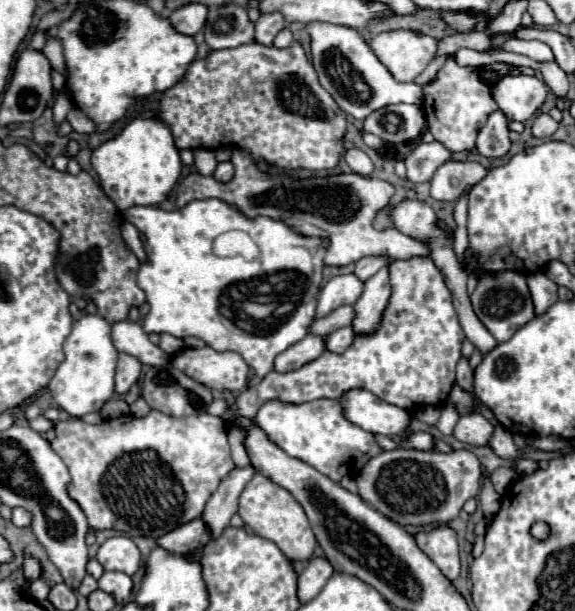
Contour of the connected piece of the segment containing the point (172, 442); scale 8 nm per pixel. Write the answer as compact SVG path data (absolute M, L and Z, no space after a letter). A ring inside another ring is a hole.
M151 410L147 416L121 416L105 420L99 426L87 424L83 420L63 420L55 424L55 438L51 448L63 458L71 472L69 496L87 514L89 526L93 530L113 528L119 520L119 532L129 536L149 536L159 538L181 524L187 524L203 514L207 500L213 496L221 478L233 470L231 450L227 442L227 424L223 418L211 414L195 414L189 418L173 418Z

